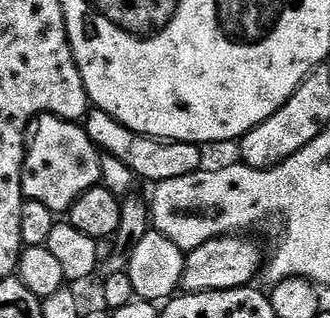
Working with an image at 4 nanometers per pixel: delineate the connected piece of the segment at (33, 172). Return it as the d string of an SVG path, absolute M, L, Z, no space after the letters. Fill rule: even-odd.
M56 114L39 115L31 123L26 138L24 170L20 173L25 199L46 204L53 214L63 215L90 187L101 185L100 156L101 151L90 140L83 125L68 122Z

